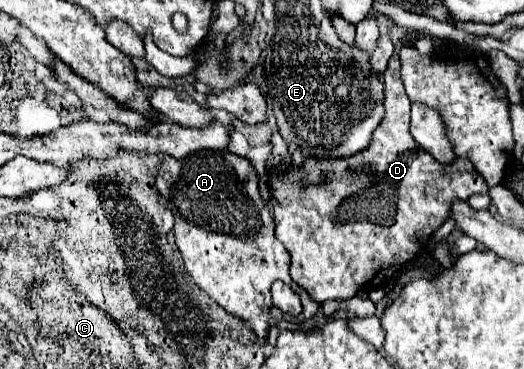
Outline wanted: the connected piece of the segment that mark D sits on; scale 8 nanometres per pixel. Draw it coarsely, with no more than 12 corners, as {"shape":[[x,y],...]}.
{"shape":[[394,52],[366,150],[264,178],[310,298],[378,288],[454,200],[470,160],[414,142]]}

